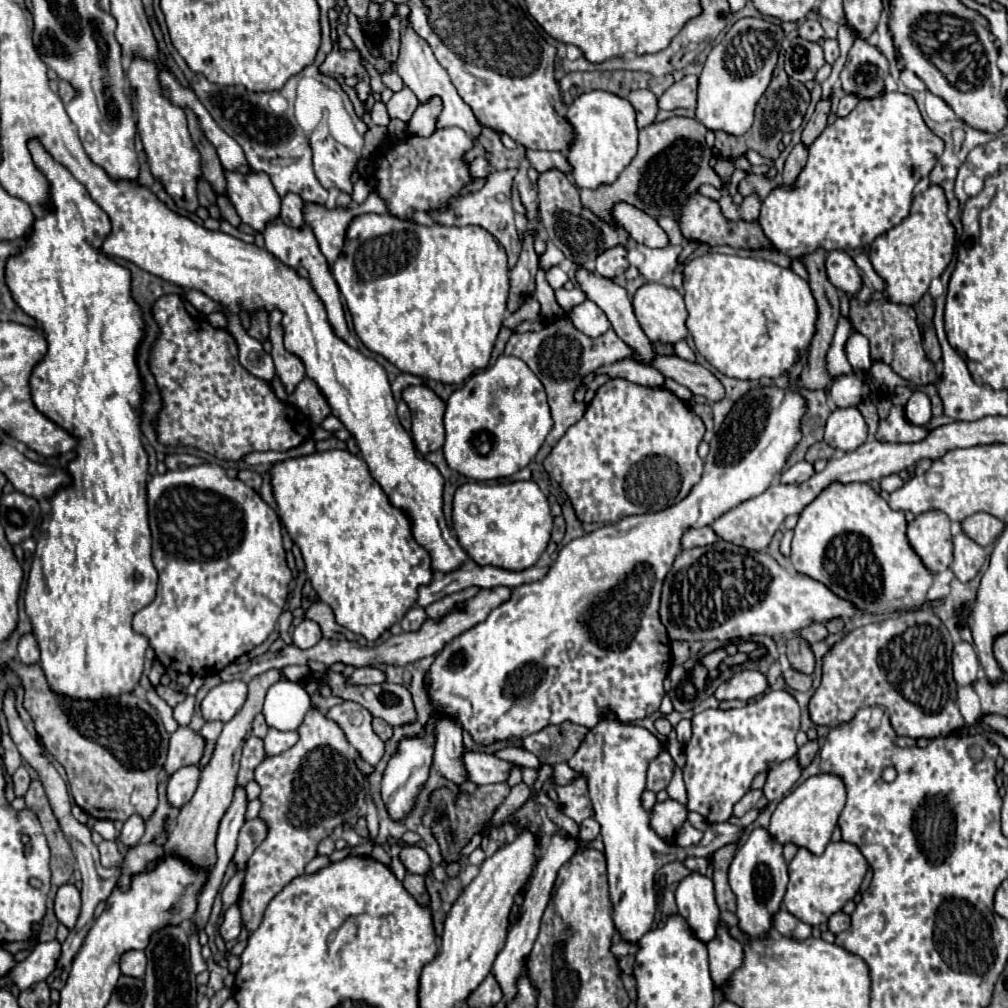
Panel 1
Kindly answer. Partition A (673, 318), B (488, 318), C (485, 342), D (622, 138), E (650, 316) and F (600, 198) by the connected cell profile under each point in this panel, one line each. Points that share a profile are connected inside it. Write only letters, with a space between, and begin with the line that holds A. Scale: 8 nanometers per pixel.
A E
B C
D
F

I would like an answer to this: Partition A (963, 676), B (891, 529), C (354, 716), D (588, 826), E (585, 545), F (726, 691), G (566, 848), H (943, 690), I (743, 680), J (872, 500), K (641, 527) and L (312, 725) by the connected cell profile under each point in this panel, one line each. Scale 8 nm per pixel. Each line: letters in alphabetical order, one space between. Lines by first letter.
A
B J
C
D
E K
F I
G
H
L

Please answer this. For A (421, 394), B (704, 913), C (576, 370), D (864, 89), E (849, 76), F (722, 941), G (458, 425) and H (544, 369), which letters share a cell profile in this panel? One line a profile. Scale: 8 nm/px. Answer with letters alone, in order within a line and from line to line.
A
B
C H
D E
F
G

